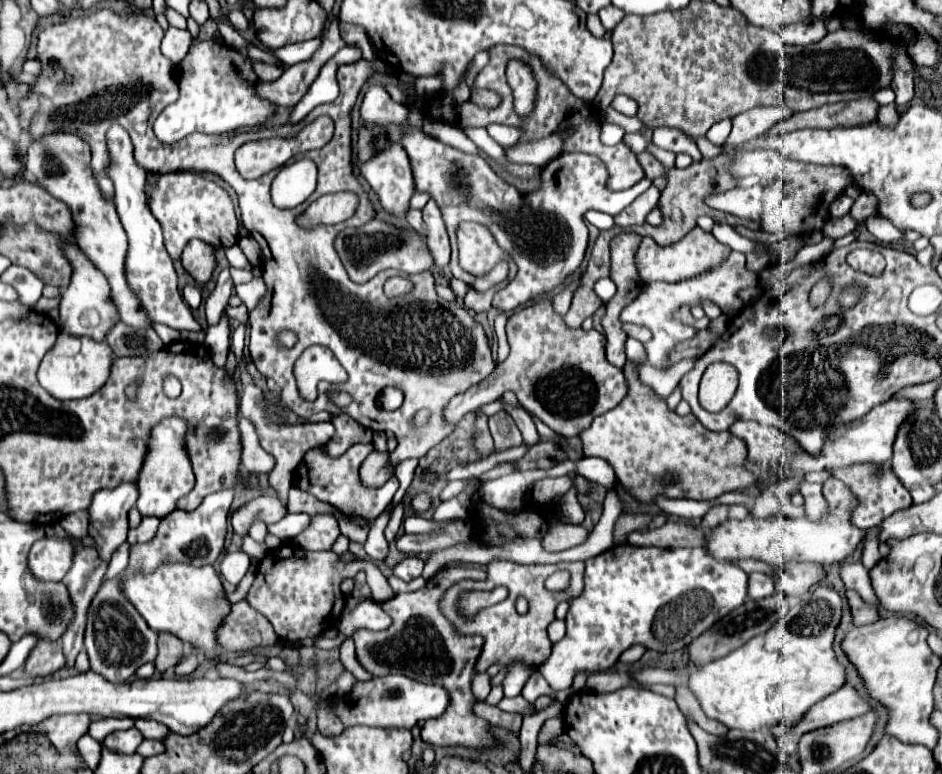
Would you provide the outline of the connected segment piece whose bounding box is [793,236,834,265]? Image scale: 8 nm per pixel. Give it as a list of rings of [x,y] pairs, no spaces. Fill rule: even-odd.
[[[824,237],[819,243],[814,245],[805,245],[796,255],[794,263],[808,264],[810,262],[817,262],[831,252],[834,239]]]

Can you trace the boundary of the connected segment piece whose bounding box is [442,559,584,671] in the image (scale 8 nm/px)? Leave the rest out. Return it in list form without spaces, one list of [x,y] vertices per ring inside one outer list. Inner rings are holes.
[[[494,559],[486,565],[486,569],[488,569],[486,581],[464,581],[464,583],[452,587],[442,601],[442,611],[446,613],[446,617],[450,617],[450,621],[454,623],[454,627],[460,633],[482,635],[486,639],[482,655],[480,655],[478,665],[476,665],[476,671],[486,671],[494,663],[512,665],[518,661],[522,661],[530,667],[540,667],[548,659],[550,649],[552,649],[552,643],[546,635],[546,627],[554,621],[554,609],[560,601],[570,601],[582,593],[584,563],[576,561],[576,563],[558,563],[558,565],[518,565],[518,563],[512,563],[506,559]],[[556,571],[568,571],[570,573],[570,585],[564,591],[546,591],[544,581],[548,575],[552,575]],[[498,585],[508,587],[510,593],[508,593],[506,601],[492,605],[492,607],[484,607],[472,617],[466,617],[464,613],[460,613],[460,609],[458,609],[460,595],[470,593],[470,591],[492,591],[492,587],[498,587]],[[520,595],[526,597],[530,603],[530,609],[526,615],[518,615],[514,609],[514,601]]]

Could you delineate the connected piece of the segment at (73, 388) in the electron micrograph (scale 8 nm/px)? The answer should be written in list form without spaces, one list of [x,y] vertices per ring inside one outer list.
[[[60,333],[54,347],[44,355],[40,369],[38,369],[38,381],[40,385],[56,399],[82,399],[90,397],[98,389],[102,389],[110,377],[114,357],[112,349],[106,341],[94,341],[90,337],[72,337],[66,333]]]

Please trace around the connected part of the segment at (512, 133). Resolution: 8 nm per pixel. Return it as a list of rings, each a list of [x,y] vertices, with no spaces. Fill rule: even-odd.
[[[500,125],[498,127],[500,131],[498,131],[498,135],[496,133],[492,133],[490,137],[494,139],[494,141],[498,141],[502,147],[512,147],[512,143],[516,143],[518,139],[520,139],[520,129],[512,129],[512,127],[506,127],[506,125]]]

